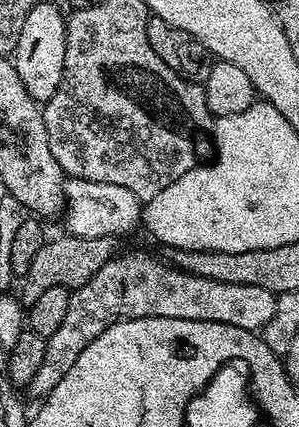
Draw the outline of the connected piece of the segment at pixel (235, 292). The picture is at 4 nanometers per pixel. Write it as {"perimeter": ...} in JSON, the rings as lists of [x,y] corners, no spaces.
{"perimeter":[[[118,252],[88,280],[88,284],[77,287],[68,300],[68,312],[60,328],[46,340],[44,362],[30,381],[29,393],[50,394],[68,373],[68,368],[76,364],[80,352],[84,352],[84,348],[114,322],[127,322],[133,318],[183,318],[232,324],[236,328],[258,332],[272,320],[278,299],[268,288],[196,276],[166,262],[150,254]]]}

